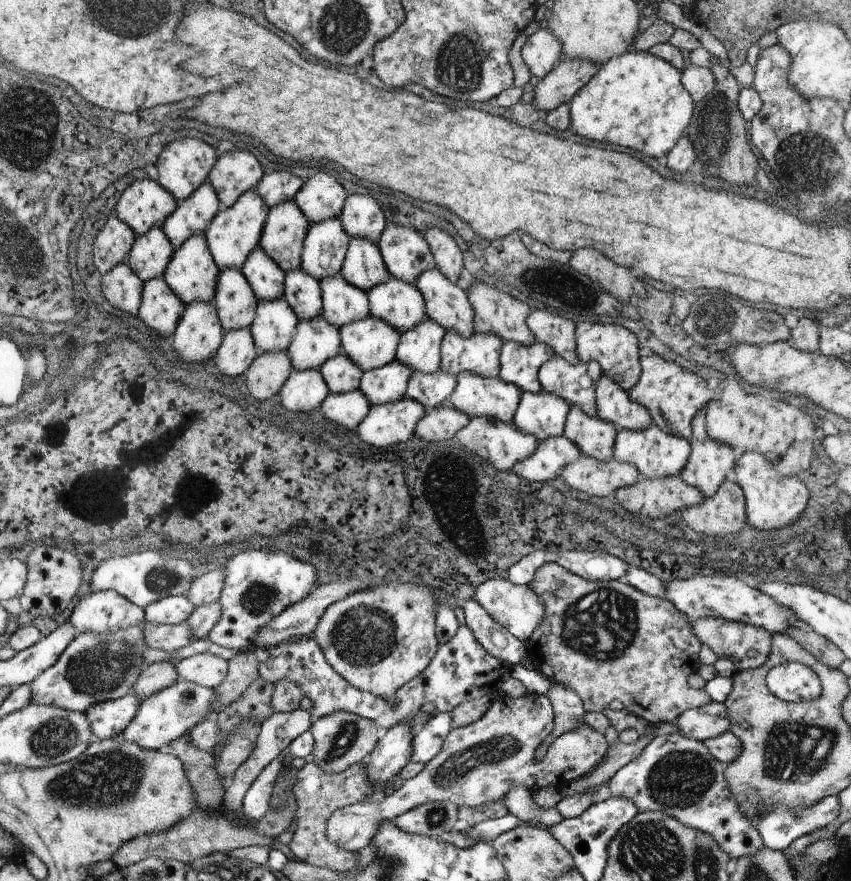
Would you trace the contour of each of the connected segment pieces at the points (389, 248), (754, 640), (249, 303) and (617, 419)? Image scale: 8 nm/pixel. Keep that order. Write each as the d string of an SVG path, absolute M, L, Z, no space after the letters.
M387 222L377 245L388 272L402 282L415 286L426 269L436 266L423 233L412 228Z
M720 617L690 619L690 622L700 642L709 646L720 658L730 659L736 671L761 667L768 660L772 635L763 628Z
M236 267L220 272L214 304L224 332L248 329L256 318L257 296L244 273Z
M602 375L595 388L597 416L612 423L618 431L642 431L653 422L649 412L629 397L610 377Z

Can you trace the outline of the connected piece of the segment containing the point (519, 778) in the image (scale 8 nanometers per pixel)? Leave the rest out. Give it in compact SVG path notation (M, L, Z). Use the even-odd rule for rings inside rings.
M526 693L525 695L516 699L503 695L501 697L494 698L494 700L492 700L492 704L488 707L488 710L486 710L486 712L478 720L475 720L469 725L458 727L457 729L452 728L452 730L450 730L450 732L445 736L440 752L438 752L436 756L433 756L416 776L406 779L404 784L402 784L398 790L392 792L392 794L388 794L388 796L383 796L383 798L380 798L380 800L360 801L359 803L354 803L348 807L342 807L337 812L334 812L334 814L329 818L327 826L327 836L330 842L338 845L338 848L346 849L348 852L358 853L363 848L370 846L371 840L377 833L378 826L381 825L382 821L385 821L386 819L393 821L397 816L400 816L401 814L404 814L417 806L423 805L424 803L431 803L432 801L450 801L457 804L458 808L478 807L482 806L482 804L486 804L486 802L494 802L495 800L501 802L512 787L523 786L527 789L533 790L534 792L537 792L539 789L548 788L548 786L561 789L563 786L570 784L570 782L573 780L580 778L581 776L589 775L590 771L593 771L594 767L597 767L597 764L601 763L602 758L605 757L608 742L603 733L599 733L590 725L584 724L577 729L565 733L554 734L554 725L555 712L550 699L546 695Z

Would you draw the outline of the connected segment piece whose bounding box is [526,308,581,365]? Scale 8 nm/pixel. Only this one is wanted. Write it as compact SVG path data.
M532 308L526 319L528 328L536 337L536 342L545 344L571 365L581 362L577 355L575 339L576 323L550 310Z

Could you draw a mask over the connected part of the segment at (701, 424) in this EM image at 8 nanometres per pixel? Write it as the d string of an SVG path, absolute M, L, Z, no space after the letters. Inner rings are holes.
M706 407L695 414L692 419L692 436L690 438L691 453L686 466L681 470L679 477L690 486L697 488L705 499L711 499L719 491L720 485L729 478L735 461L738 459L738 453L730 445L725 445L712 440L707 433L705 412Z

